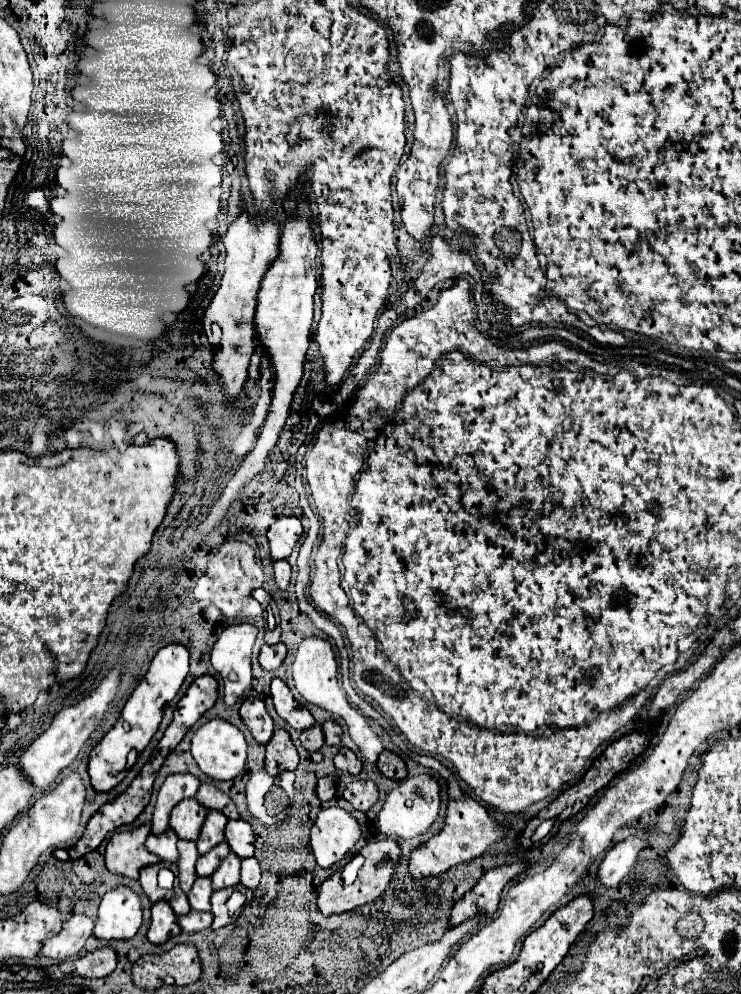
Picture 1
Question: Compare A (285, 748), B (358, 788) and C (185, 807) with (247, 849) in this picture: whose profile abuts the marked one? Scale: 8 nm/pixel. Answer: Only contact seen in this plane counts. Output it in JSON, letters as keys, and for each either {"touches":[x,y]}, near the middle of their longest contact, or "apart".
{"A":"apart","B":"apart","C":"apart"}

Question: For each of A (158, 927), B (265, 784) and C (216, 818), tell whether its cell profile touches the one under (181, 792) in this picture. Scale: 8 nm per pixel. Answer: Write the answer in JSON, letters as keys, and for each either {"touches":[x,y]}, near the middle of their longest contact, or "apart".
{"A":"apart","B":"apart","C":"apart"}

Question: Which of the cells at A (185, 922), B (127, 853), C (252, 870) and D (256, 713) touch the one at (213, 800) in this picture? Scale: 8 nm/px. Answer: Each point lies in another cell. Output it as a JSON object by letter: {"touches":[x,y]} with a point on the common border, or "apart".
{"A":"apart","B":"apart","C":"apart","D":"apart"}

